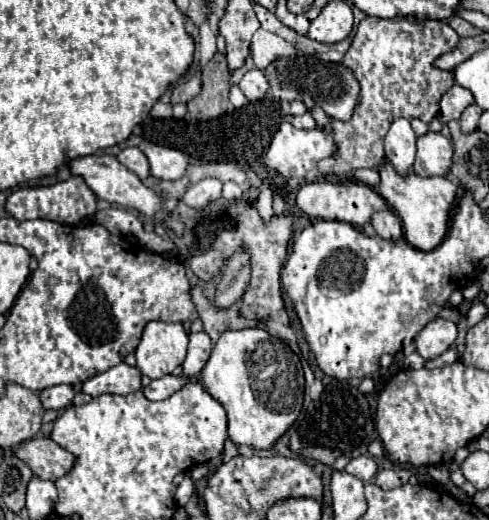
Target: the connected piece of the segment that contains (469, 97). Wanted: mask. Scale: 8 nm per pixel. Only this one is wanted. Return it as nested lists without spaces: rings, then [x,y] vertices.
[[[453,85],[441,99],[441,115],[439,121],[447,123],[451,119],[459,119],[461,113],[465,111],[465,107],[469,107],[473,101],[473,93],[465,87],[457,87]]]

